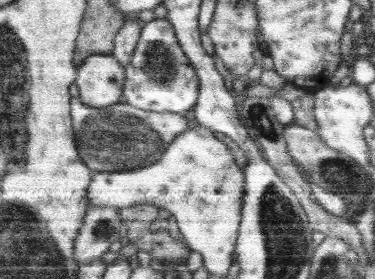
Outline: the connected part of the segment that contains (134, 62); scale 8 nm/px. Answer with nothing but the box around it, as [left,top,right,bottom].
[122,18,200,115]

